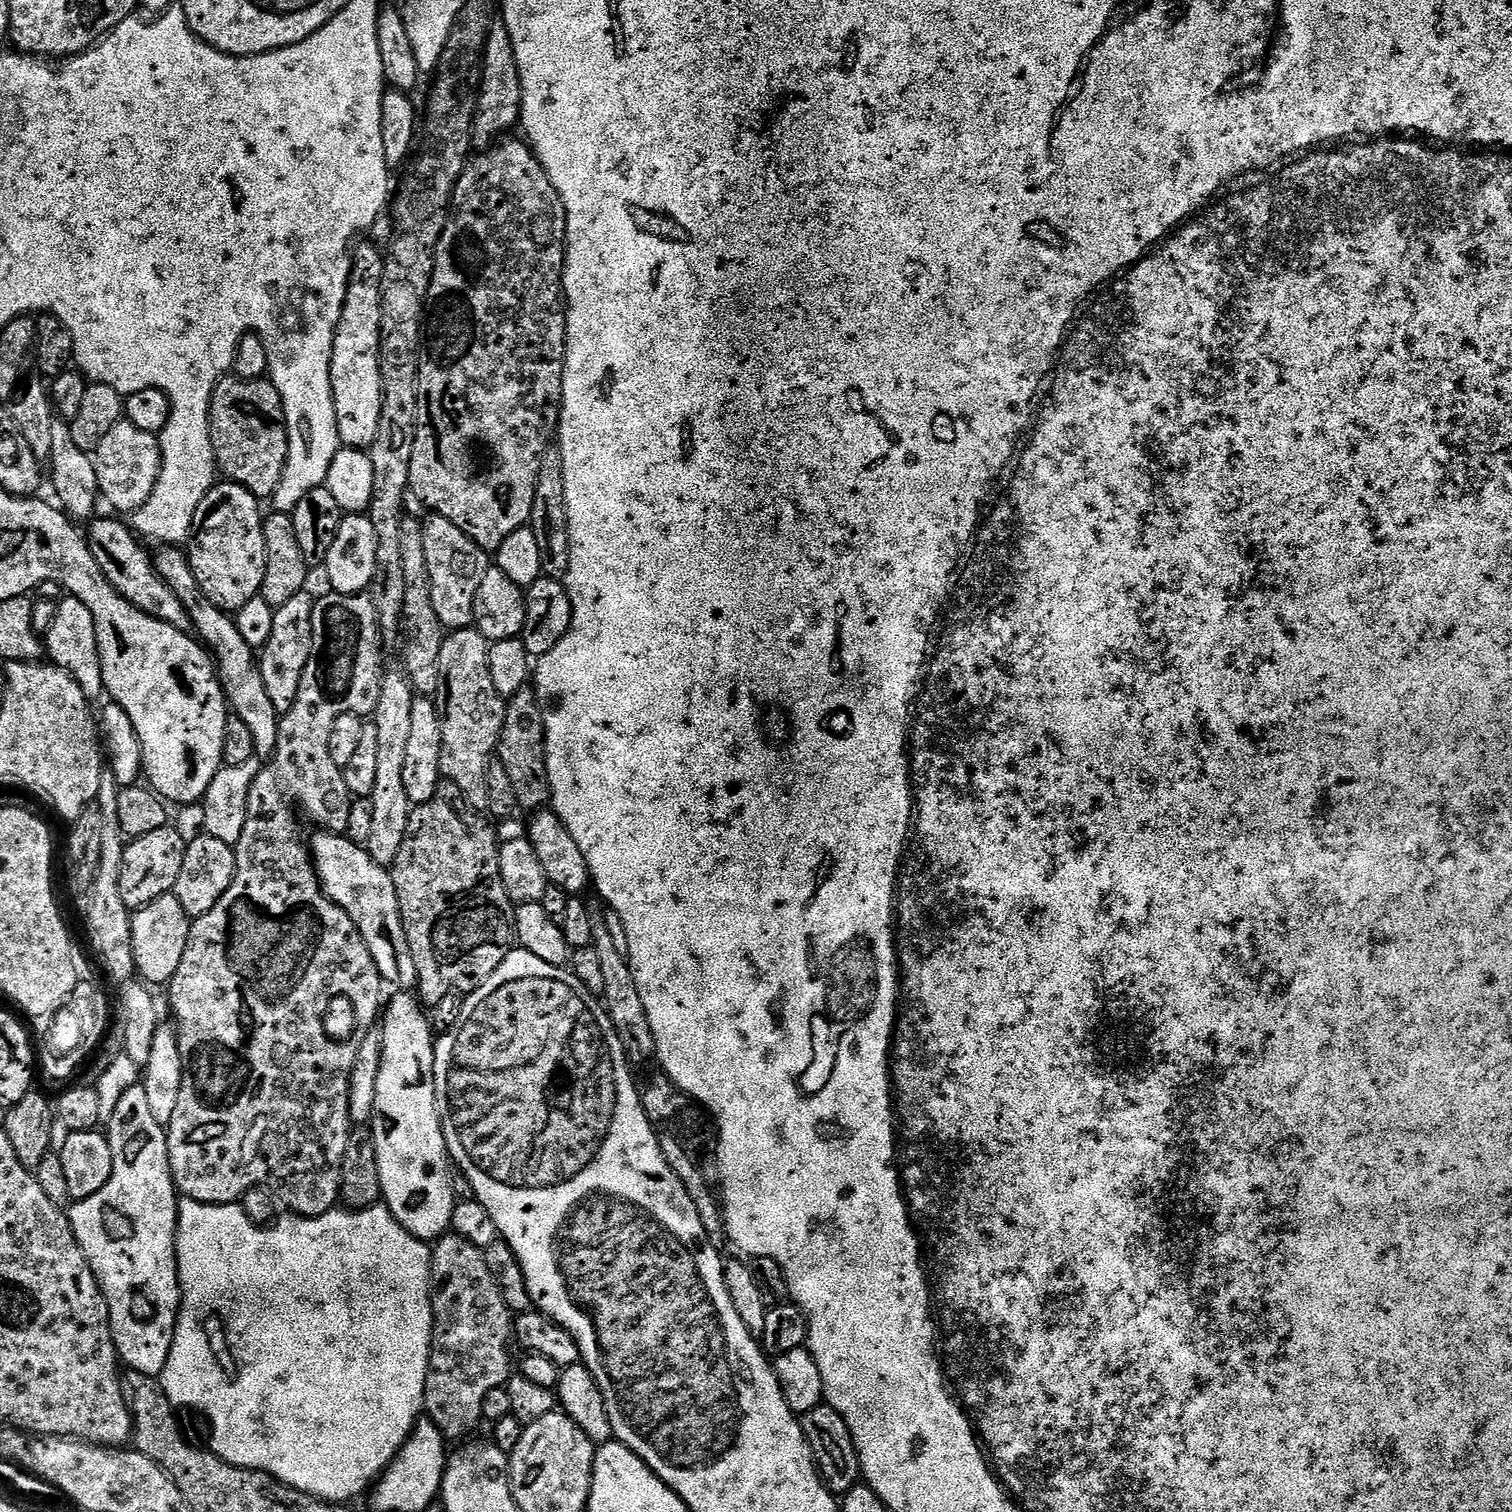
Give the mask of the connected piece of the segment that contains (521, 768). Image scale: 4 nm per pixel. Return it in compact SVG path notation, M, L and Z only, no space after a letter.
M523 690L507 701L504 709L504 725L500 735L498 760L506 768L514 786L521 809L540 810L549 803L552 787L548 781L546 766L546 734L544 733L544 709L535 691Z

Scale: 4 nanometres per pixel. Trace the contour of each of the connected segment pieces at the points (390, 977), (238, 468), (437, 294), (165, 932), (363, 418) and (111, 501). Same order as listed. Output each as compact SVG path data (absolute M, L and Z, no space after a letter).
M323 830L311 837L310 851L312 863L316 866L316 877L330 899L358 926L370 954L380 971L380 979L385 985L393 984L396 990L416 988L418 970L414 966L414 954L410 954L410 942L400 913L400 903L392 873L374 858L370 858L367 847L354 843L347 835Z
M229 374L219 380L212 395L212 405L208 411L208 429L212 435L212 453L216 456L216 467L224 472L229 481L241 484L257 498L275 497L284 477L284 467L288 464L288 423L284 417L284 403L271 379L241 380Z
M504 138L492 145L490 148L483 149L479 154L473 155L471 159L464 165L464 173L458 178L456 189L452 195L452 206L448 217L448 224L444 227L442 238L438 242L438 250L436 251L436 265L434 266L434 274L432 281L428 287L428 302L426 305L426 346L420 350L420 413L418 414L418 422L416 423L416 433L414 434L414 454L410 458L410 478L408 479L408 487L418 494L423 507L429 513L441 516L442 518L450 518L450 522L454 522L454 526L458 526L458 530L466 533L477 546L484 549L489 554L494 554L502 546L502 542L506 542L506 538L510 538L510 534L514 534L514 530L525 527L530 521L532 511L534 510L535 492L538 486L538 478L540 467L543 466L543 456L553 447L554 437L557 435L560 427L560 407L564 404L564 354L568 351L568 310L564 299L564 254L566 251L566 241L568 238L568 223L566 222L566 210L564 203L560 201L558 190L554 190L554 182L550 182L550 178L546 174L544 167L540 165L540 160L536 153L523 139L508 140L512 138Z
M175 894L154 898L154 902L135 909L132 912L132 949L139 979L149 985L167 985L172 981L182 962L182 954L186 954L191 929L192 920L186 910L182 910L182 902L178 902Z
M357 243L348 279L342 318L334 334L330 358L330 386L334 398L334 414L345 448L371 449L378 438L378 422L382 418L382 370L380 369L380 327L382 326L382 274L384 256L372 244Z
M128 419L120 421L106 438L102 438L102 446L94 453L96 477L100 487L99 495L112 508L131 514L137 512L150 494L154 494L154 486L160 477L164 463L160 452L160 437L157 433L138 430Z

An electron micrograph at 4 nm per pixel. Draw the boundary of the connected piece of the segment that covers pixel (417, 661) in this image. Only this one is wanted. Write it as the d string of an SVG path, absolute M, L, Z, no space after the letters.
M406 516L402 524L401 557L402 572L406 583L403 599L402 620L408 642L406 644L405 673L413 689L424 698L435 697L440 692L440 656L446 629L433 608L430 591L430 576L426 568L426 554L422 541L423 523L417 517Z

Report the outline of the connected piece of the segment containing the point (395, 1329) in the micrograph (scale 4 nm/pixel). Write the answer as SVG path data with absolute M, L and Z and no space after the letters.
M184 1198L178 1207L176 1261L180 1267L180 1317L176 1319L170 1358L158 1377L158 1387L173 1405L181 1409L197 1408L208 1415L212 1427L211 1451L226 1462L262 1470L317 1500L352 1502L364 1491L365 1495L398 1455L424 1412L424 1387L432 1353L431 1247L406 1231L387 1206L333 1210L321 1216L284 1214L271 1226L254 1223L239 1203L203 1204Z

